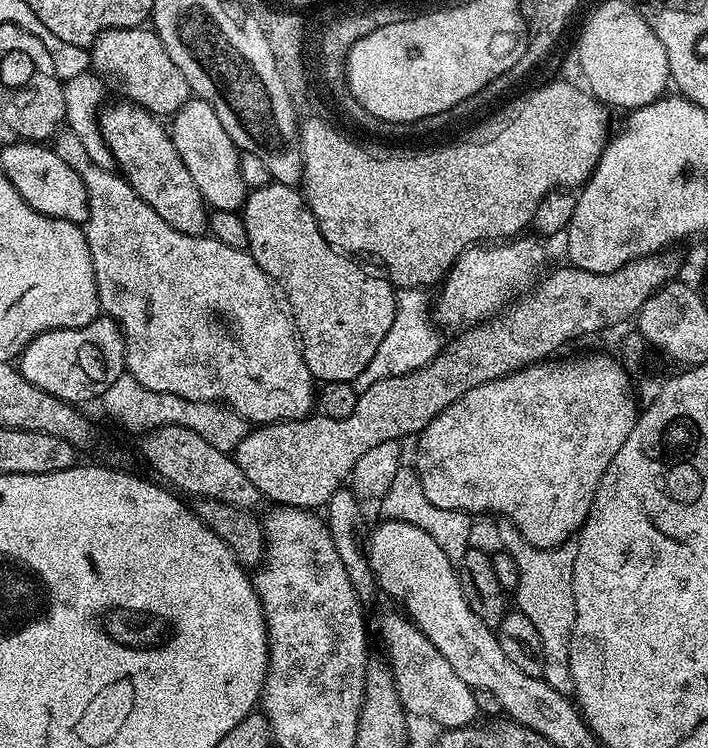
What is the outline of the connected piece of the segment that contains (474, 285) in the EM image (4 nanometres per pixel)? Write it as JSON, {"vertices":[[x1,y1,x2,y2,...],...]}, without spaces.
{"vertices":[[528,235,467,248,453,262,439,285,440,297,434,300,434,320,441,329,475,326,525,295,541,279,545,271,544,248,535,235]]}

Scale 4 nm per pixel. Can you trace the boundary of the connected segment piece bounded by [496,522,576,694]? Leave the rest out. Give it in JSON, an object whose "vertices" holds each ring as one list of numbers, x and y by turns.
{"vertices":[[501,523,496,536,500,539,499,547,508,552,518,562,518,586,514,589,515,607,530,622,534,622,534,630,538,630,538,638,542,638,542,654,544,655,543,680,554,690,565,694,575,693,574,678,570,674,570,638,574,630,576,607,574,606,574,590,572,589,572,556,564,550,536,548,511,524]]}

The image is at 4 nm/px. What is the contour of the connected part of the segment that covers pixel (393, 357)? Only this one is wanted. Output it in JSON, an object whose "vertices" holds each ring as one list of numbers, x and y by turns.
{"vertices":[[401,288,397,291,394,322,390,322,390,330,386,330,386,338,382,338,378,350,374,350,374,358,366,362,366,370,362,370,358,378,350,381,356,393,370,390,370,386,374,386,374,382,382,382,382,378,401,376,412,372,415,368,421,368,442,351,439,336,441,333,430,315,428,294,423,288]]}

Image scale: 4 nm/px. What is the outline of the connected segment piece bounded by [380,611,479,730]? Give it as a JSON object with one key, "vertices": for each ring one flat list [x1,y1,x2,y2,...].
{"vertices":[[388,612,381,618,380,644,389,657,386,657,388,665,405,711,413,717,428,718,444,730,475,723,479,712,472,689,451,669,450,662,442,657,438,646,422,634,418,625,396,612]]}

